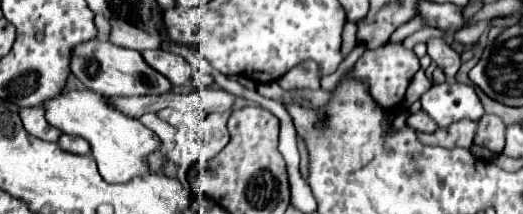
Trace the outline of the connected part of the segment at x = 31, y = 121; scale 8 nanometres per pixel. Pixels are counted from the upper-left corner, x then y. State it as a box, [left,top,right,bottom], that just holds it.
[19,106,61,142]

